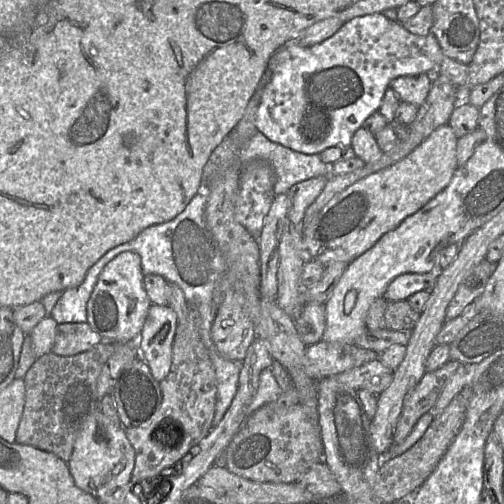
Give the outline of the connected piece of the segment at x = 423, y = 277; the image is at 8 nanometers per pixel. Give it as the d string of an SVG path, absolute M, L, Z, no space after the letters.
M437 271L428 273L405 273L390 282L383 298L389 302L407 300L419 291L431 291L438 277Z

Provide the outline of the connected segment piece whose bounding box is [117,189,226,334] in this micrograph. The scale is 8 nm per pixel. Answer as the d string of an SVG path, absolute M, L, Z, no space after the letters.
M203 189L172 220L149 226L134 239L117 246L118 254L133 251L140 255L145 275L158 274L169 283L177 284L183 290L188 303L198 307L201 328L211 334L219 308L213 301L213 291L225 274L226 260L205 221L207 201L207 190Z

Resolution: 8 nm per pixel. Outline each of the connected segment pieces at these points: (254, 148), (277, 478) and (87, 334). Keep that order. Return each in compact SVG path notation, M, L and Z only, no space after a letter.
M260 131L247 142L239 153L242 168L252 161L268 163L274 170L275 195L288 193L289 189L302 181L330 176L331 164L324 163L319 154L304 154L272 142Z
M315 386L315 402L297 404L285 409L262 406L249 414L224 449L224 466L232 473L257 482L291 483L297 481L308 468L324 461L324 447L318 421L318 407Z
M87 322L57 325L52 352L59 356L74 356L85 352L103 340Z

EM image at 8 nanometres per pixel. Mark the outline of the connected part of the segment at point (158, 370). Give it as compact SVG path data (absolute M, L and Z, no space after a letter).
M151 305L136 346L158 382L164 380L172 364L176 328L177 314L169 305Z

